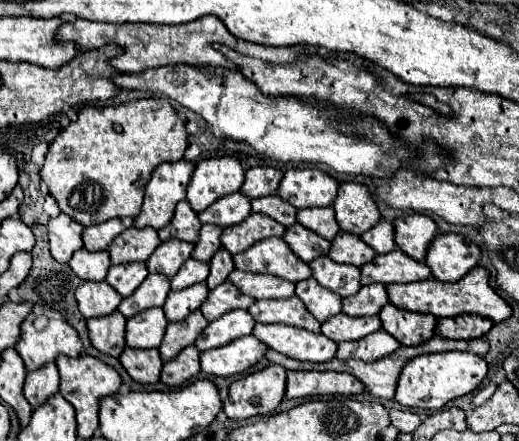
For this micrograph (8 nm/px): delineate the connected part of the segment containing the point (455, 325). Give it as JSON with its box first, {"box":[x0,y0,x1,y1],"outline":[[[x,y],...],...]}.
{"box":[436,315,492,339],"outline":[[[460,315],[438,319],[436,333],[446,339],[476,339],[484,337],[492,327],[492,321],[480,315]]]}

